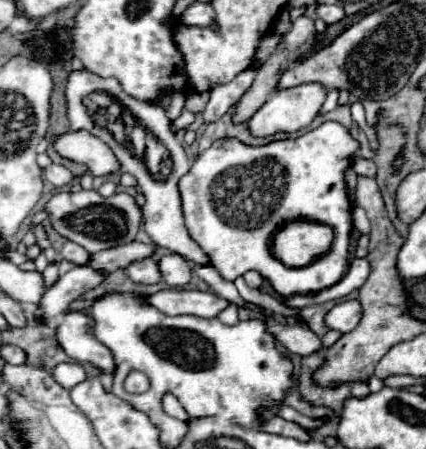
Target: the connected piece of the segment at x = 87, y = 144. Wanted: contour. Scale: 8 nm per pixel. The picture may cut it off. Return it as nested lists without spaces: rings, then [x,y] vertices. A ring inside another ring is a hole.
[[[86,131],[64,133],[56,139],[54,149],[66,159],[84,163],[94,177],[110,177],[114,173],[120,173],[118,159],[114,159],[110,147]]]

